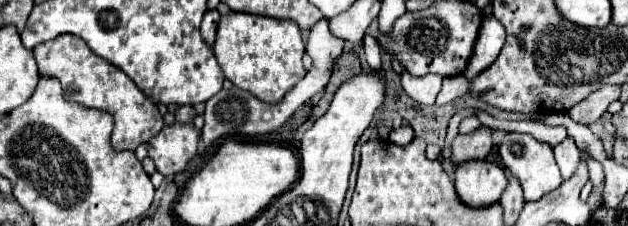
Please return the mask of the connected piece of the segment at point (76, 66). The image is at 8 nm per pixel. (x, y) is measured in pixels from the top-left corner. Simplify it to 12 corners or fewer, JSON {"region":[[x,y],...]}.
{"region":[[77,36],[33,52],[69,102],[113,116],[111,146],[163,128],[157,106]]}

